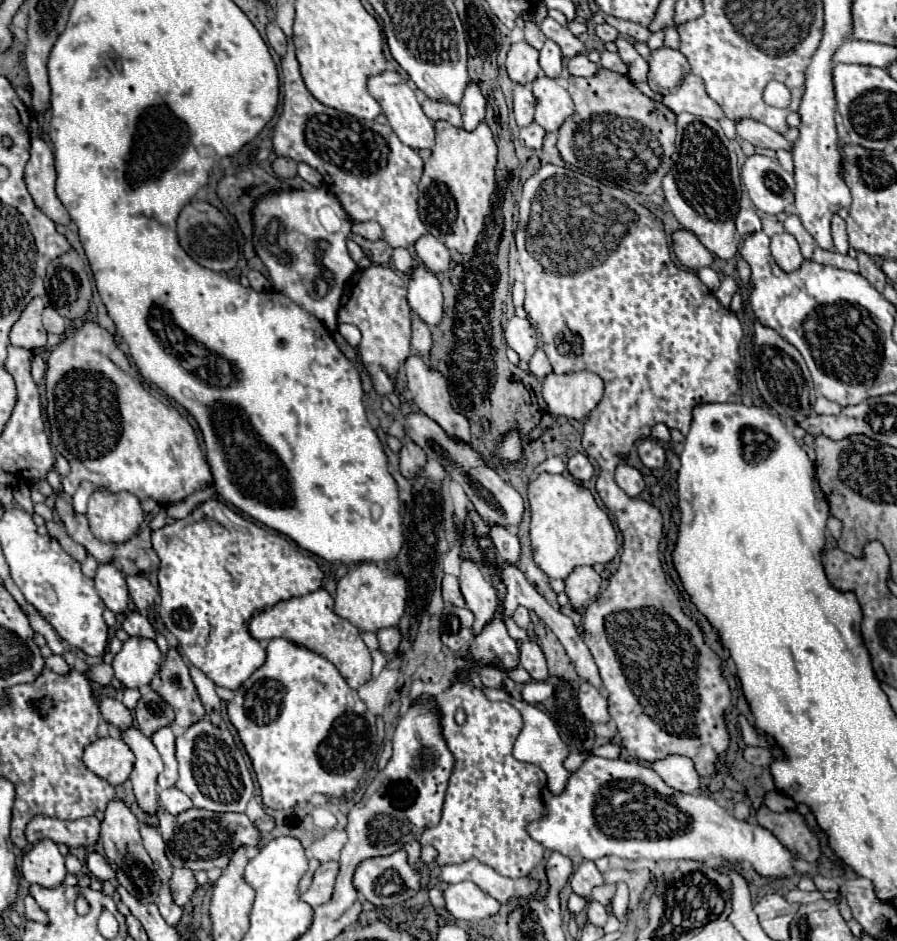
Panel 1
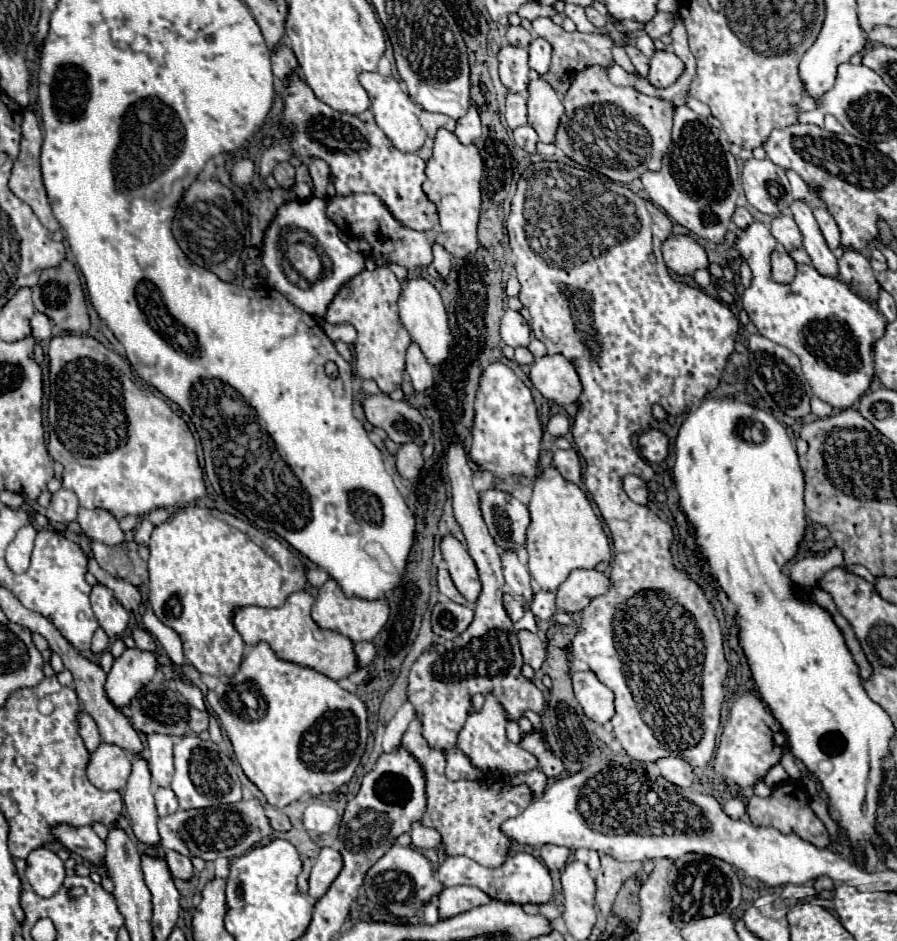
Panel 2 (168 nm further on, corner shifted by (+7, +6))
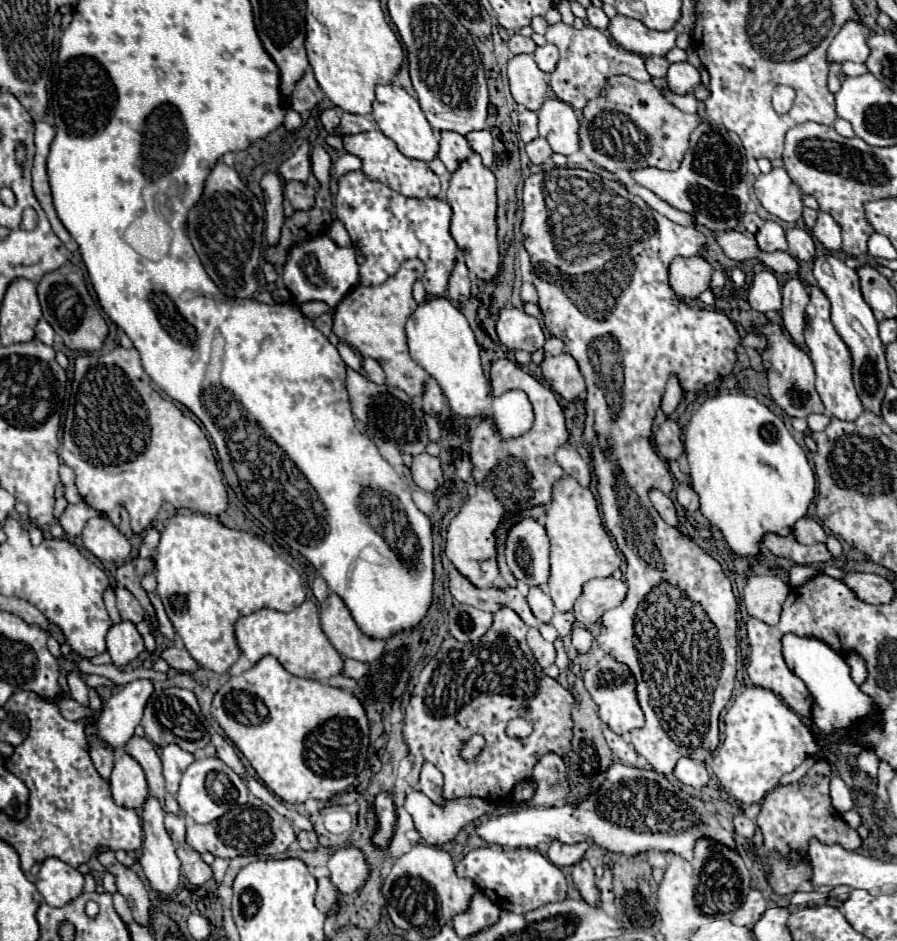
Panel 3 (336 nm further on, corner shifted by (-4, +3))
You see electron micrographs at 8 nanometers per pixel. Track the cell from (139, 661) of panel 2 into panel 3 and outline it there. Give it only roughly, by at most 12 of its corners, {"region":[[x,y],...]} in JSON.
{"region":[[131,681],[101,711],[97,739],[125,749],[153,683]]}

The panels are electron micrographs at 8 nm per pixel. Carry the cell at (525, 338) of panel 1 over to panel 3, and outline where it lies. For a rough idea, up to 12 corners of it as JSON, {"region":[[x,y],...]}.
{"region":[[505,307],[497,337],[509,349],[537,351],[545,335],[535,317]]}

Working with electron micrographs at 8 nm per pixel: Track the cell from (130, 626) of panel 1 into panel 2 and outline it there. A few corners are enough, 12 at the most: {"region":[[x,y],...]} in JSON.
{"region":[[140,626],[132,628],[132,638],[140,650],[154,652],[154,638]]}

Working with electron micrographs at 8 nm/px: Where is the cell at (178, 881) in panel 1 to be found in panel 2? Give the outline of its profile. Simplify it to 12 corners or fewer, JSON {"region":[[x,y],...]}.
{"region":[[166,852],[170,874],[190,880],[194,868],[188,856]]}

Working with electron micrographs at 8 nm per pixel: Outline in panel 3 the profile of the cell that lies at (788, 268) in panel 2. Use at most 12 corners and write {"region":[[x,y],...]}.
{"region":[[797,279],[781,287],[783,325],[799,349],[805,345],[807,287]]}

